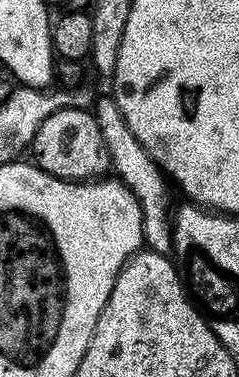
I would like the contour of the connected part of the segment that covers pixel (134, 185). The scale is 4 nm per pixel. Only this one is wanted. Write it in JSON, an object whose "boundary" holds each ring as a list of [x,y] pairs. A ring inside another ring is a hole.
{"boundary":[[[110,94],[97,95],[94,100],[94,115],[98,122],[98,130],[102,130],[102,142],[106,142],[108,163],[111,171],[130,189],[138,206],[142,210],[142,234],[144,244],[149,252],[172,252],[172,218],[173,213],[168,212],[169,181],[164,172],[150,158],[150,154],[134,138],[134,130],[126,126],[126,118],[122,110],[118,110],[118,102]]]}

